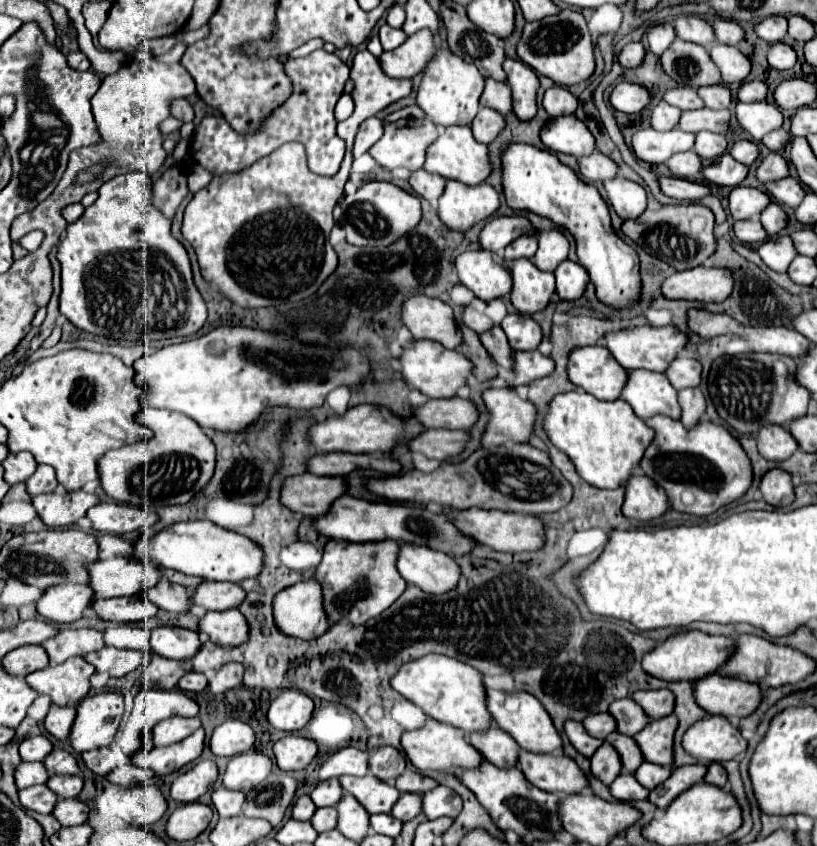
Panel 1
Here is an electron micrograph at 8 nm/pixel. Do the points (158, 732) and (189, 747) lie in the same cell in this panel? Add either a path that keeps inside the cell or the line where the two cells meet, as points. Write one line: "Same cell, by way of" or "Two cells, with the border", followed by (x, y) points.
Two cells, with the border (151, 745), (153, 747), (162, 747), (178, 743), (180, 740), (184, 740), (185, 737), (193, 734), (201, 725)

